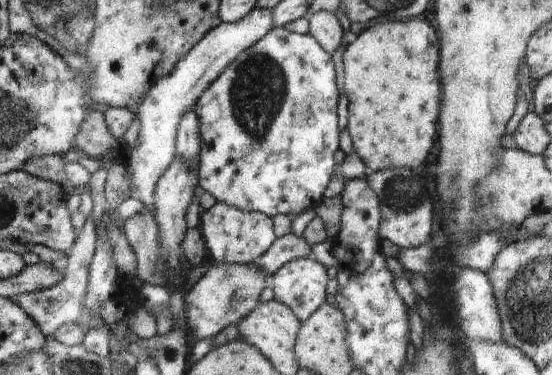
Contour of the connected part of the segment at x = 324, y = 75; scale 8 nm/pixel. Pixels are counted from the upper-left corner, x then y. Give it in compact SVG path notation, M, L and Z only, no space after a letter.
M274 27L260 41L252 45L250 49L244 50L240 56L232 61L230 65L224 69L223 74L202 94L194 107L199 122L200 129L200 154L196 164L198 175L198 187L202 187L204 192L212 194L217 202L223 202L228 206L233 206L241 211L256 211L262 214L278 216L283 214L291 218L297 217L306 209L310 209L314 204L318 204L324 198L324 190L330 182L332 176L332 168L336 164L334 154L340 149L339 145L339 129L338 118L336 114L339 94L336 86L336 74L331 54L316 42L309 34L298 34L290 32L285 28Z

